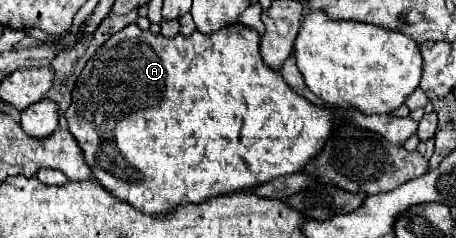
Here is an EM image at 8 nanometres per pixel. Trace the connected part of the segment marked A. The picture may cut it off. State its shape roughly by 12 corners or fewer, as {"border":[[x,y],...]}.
{"border":[[136,23],[82,69],[68,131],[146,215],[300,173],[338,125],[242,23]]}

